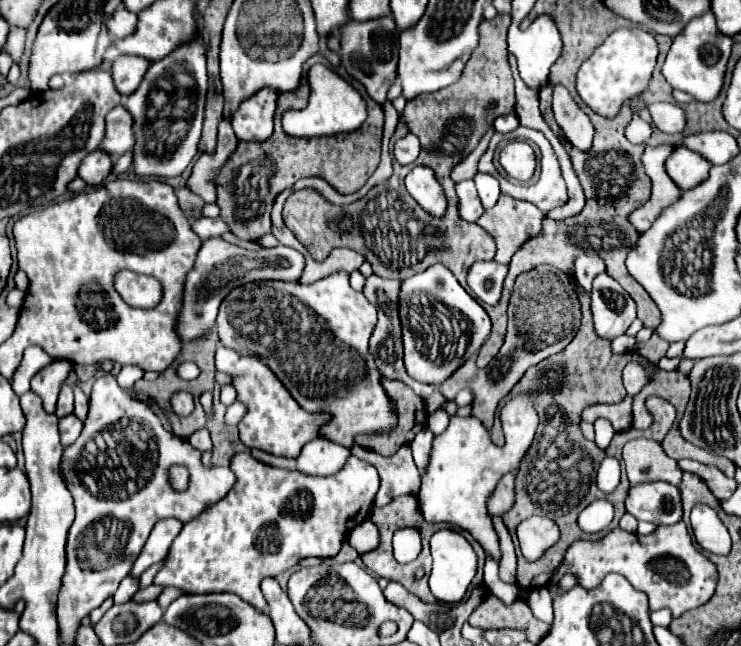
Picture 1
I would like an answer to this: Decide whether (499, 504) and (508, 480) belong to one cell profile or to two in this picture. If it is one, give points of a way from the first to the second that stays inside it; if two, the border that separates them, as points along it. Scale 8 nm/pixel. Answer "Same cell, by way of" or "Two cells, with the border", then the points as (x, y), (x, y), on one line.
Same cell, by way of (506, 492)

